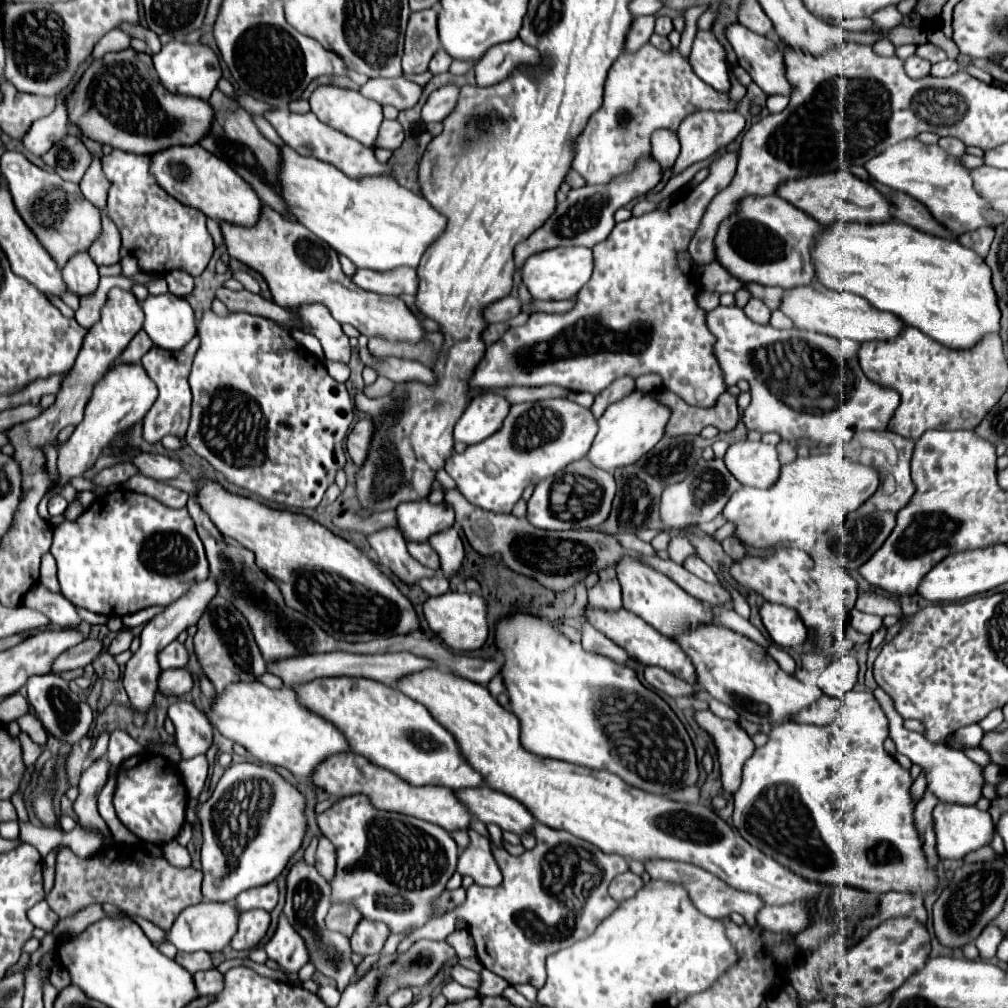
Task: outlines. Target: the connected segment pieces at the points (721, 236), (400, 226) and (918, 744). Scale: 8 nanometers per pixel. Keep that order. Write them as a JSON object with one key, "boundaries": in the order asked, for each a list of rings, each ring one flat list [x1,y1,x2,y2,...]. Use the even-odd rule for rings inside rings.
{"boundaries":[[[780,196,746,198,738,204,738,212,724,220,716,240,716,260,734,272,742,282,756,282,762,286,798,288,816,282,816,270,812,264,812,250,822,226,800,212]],[[282,148,282,196,290,204,290,212,296,212,298,222,310,228,318,238,328,242,338,254,344,254,358,268,370,268,378,272,394,268,418,268,422,254,438,236,446,230,446,216,436,212,422,194,414,194,400,186,396,180,350,180,344,172,334,168,328,162,306,158,294,152,292,148]],[[876,688,874,696,878,698,884,714,890,720,890,736,896,742,896,750,904,756,908,756,912,762,920,764,922,770,928,772,928,790,932,790,942,802,952,802,952,804,966,804,966,806,974,806,980,798,982,798,982,786,986,784,984,780,984,768,978,766,976,762,972,762,964,752,960,750,950,750,946,748,946,744,930,744,922,734,918,732,910,732,902,726,902,720,892,704,892,698,882,690]]]}

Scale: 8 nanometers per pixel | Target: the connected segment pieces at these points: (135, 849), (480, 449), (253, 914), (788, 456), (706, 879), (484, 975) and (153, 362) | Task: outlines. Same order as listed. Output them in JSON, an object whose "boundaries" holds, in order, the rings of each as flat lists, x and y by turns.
{"boundaries":[[[110,844,90,858,78,858,70,848,62,848,56,858,56,882,46,896,46,902,60,918,72,916,80,908,94,902,110,902,128,916,142,916,154,922,158,928,166,930,184,908,202,902,200,882,200,870,192,866,172,866,164,856,150,856,140,846]],[[566,398,514,404,500,430,468,446,462,454,452,454,444,470,454,478,456,488,470,504,486,512,510,514,528,484,538,484,566,468,572,460,584,458,596,430,598,426,590,410]],[[248,910,240,914,238,932,234,934,230,946,234,950,252,950,266,934,270,926,270,914,266,910]],[[780,440,780,444,778,444,776,448,778,448,778,452,780,452,782,464,788,464,788,462,792,462,792,460,796,458,796,450,794,450,794,446,792,446,788,440]],[[652,860,650,864,646,864,646,872,652,876,652,880,662,880,662,882,670,882,670,884,678,884,688,892,688,898,692,900,692,904,706,916,710,918,724,918,730,916,732,912,738,912,746,918,746,923,752,928,756,928,756,912,758,908,762,908,762,900,758,900,758,896,750,896,748,892,738,892,734,888,730,888,728,884,722,884,722,880,718,880,714,874,702,870,702,868,694,868,690,864,684,862,674,862,674,860]],[[483,968,482,972,480,972,480,988,478,988,478,994,484,994,484,996,500,996,506,986,508,986,506,980,502,980,498,974,490,972,487,968]],[[194,336,180,350,164,350,160,346,152,346,150,352,146,352,146,356,142,356,140,364,144,366,144,370,152,378,152,382,158,386,158,398,142,420,144,422,142,436,148,444,160,442,164,436,176,436,182,440,182,444,186,444,184,436,186,436,186,426,190,420,190,402,192,402,192,394,190,394,190,386,188,386,188,374,190,374,192,358,194,358,198,346,200,346,200,340,198,340,198,336]]]}

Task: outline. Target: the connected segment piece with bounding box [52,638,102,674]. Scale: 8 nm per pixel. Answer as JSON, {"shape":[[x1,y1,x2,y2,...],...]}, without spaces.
{"shape":[[84,640,78,646,62,652,54,662,52,662,52,672,60,674,66,670,76,670,76,668,84,668,86,664,90,664,102,650,102,642,98,640]]}

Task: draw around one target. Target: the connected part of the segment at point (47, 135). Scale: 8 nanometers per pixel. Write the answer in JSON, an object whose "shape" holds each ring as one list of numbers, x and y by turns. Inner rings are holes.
{"shape":[[62,94,56,100,56,110,46,116,36,120,30,130,24,134,22,144,28,152,42,156,52,148,54,142,58,142,62,136,66,136,66,122,68,122,68,94]]}

